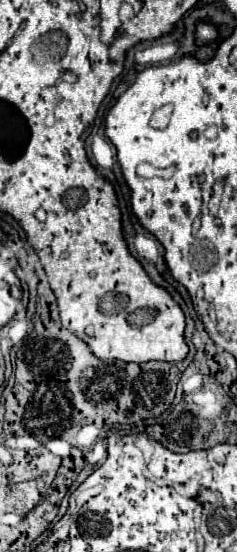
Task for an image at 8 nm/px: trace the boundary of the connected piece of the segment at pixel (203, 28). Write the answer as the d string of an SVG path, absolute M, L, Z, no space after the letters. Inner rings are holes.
M197 24L197 44L205 44L205 42L211 42L217 38L217 28L211 26L211 24Z

